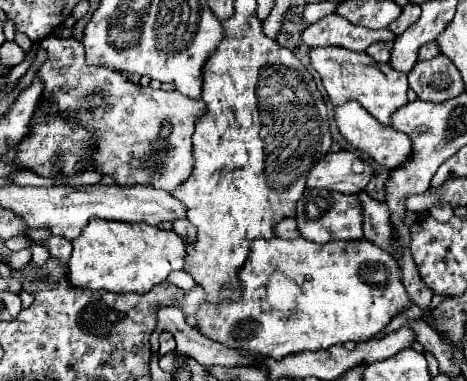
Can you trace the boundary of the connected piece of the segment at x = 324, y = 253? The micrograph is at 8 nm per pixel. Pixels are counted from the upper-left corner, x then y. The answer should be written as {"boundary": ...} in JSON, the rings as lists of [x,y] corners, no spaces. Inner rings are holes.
{"boundary":[[[305,238],[297,240],[257,240],[251,246],[245,266],[239,272],[239,280],[243,284],[243,296],[239,300],[223,300],[221,304],[209,304],[203,300],[197,310],[199,332],[223,346],[263,354],[275,360],[285,358],[287,354],[305,352],[305,350],[325,350],[335,344],[343,344],[347,340],[365,342],[375,338],[385,326],[405,308],[411,306],[411,298],[401,280],[401,268],[389,252],[371,244],[369,240],[337,240],[329,244],[315,244]],[[273,274],[285,274],[297,290],[301,290],[301,306],[293,306],[293,314],[285,314],[285,310],[277,310],[277,306],[269,306],[265,302],[265,286],[269,286],[269,278]]]}

